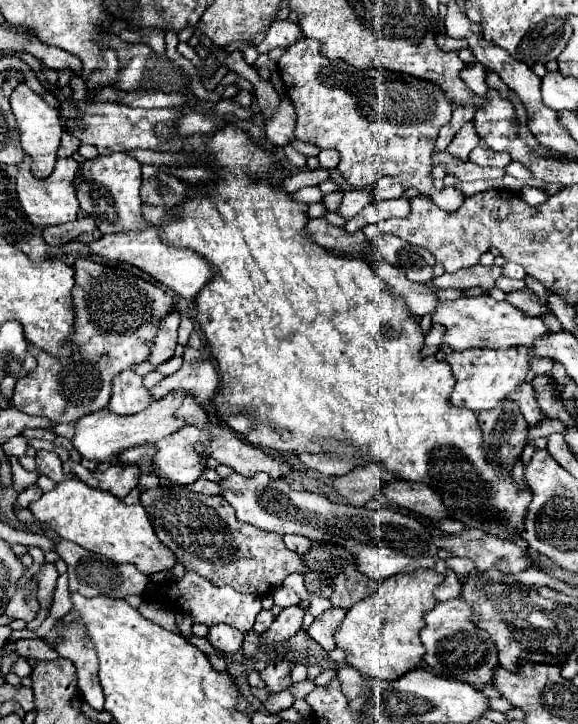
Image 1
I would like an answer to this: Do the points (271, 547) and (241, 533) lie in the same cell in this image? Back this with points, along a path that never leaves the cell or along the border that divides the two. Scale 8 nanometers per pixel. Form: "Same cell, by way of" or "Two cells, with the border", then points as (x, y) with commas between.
Same cell, by way of (255, 542)

